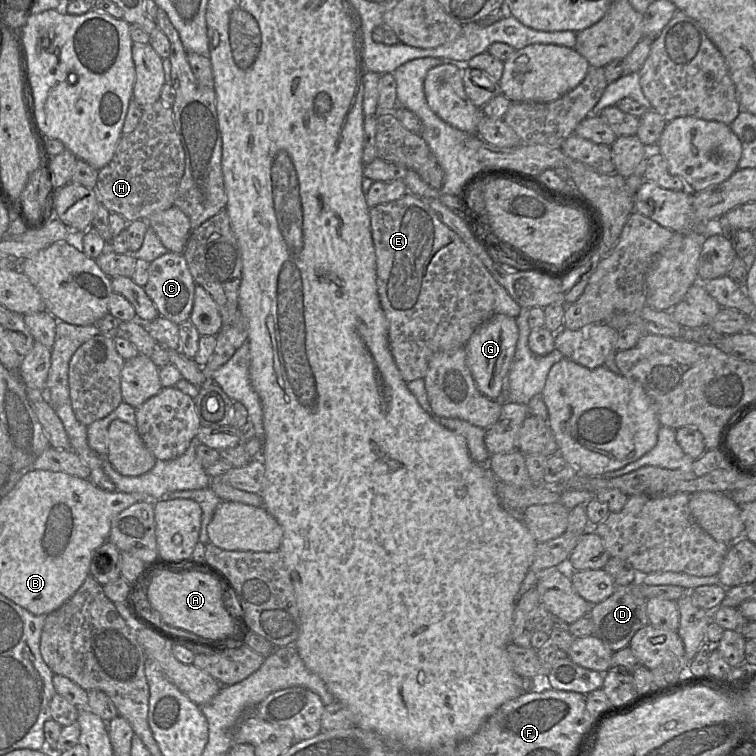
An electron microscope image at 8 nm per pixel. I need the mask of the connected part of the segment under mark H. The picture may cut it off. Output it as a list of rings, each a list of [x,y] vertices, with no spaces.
[[[159,99],[143,107],[142,116],[131,133],[121,135],[111,161],[98,171],[94,190],[99,203],[110,213],[121,215],[127,222],[147,219],[174,206],[184,167],[184,150],[175,129],[172,107]]]

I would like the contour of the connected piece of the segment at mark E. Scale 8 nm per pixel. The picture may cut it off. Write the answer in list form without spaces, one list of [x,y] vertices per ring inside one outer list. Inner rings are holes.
[[[406,193],[400,199],[369,209],[376,253],[381,307],[388,322],[391,353],[406,382],[424,379],[433,355],[465,347],[474,330],[497,314],[516,318],[521,306],[490,274],[464,241],[429,207],[427,200]]]

